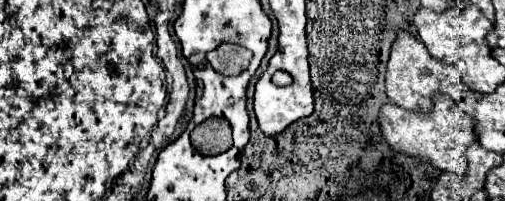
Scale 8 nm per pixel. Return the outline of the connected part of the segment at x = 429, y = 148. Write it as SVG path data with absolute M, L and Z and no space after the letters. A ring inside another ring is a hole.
M437 95L435 103L433 103L433 111L429 115L419 115L415 111L405 111L393 103L387 103L379 109L379 131L385 139L385 143L393 149L393 151L399 151L403 155L411 155L423 163L429 163L441 171L451 171L451 173L457 173L457 175L465 175L467 171L467 157L465 157L465 151L467 147L471 145L471 141L477 139L477 135L473 133L473 119L467 119L467 115L455 105L455 101L447 95Z

